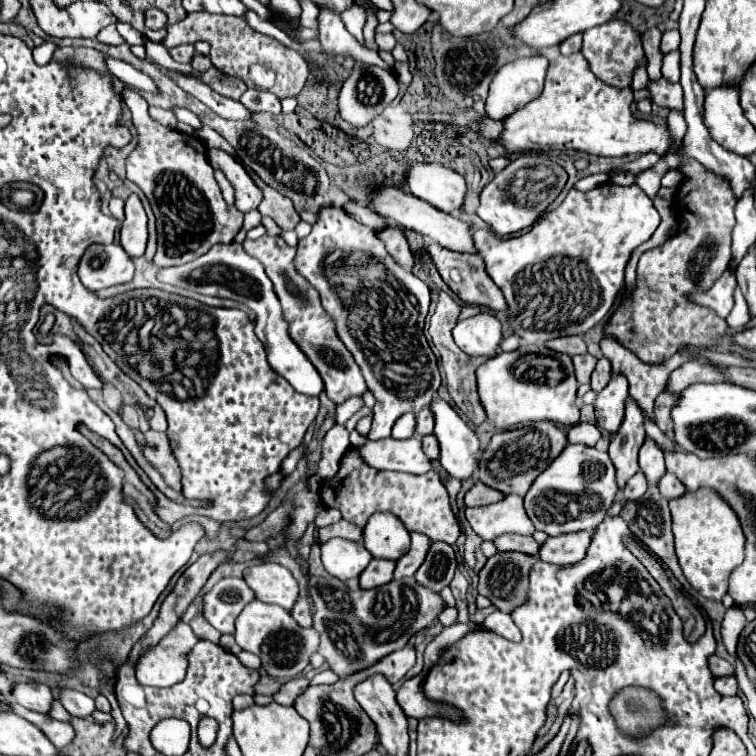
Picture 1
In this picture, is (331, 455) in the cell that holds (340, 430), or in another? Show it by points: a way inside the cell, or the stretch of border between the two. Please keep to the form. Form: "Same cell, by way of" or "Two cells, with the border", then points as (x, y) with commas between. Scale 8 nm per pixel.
Same cell, by way of (332, 455)

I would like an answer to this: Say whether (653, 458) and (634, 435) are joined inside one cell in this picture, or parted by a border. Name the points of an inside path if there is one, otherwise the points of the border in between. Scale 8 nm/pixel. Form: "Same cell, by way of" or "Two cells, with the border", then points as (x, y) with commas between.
Two cells, with the border (639, 470), (639, 450), (640, 447), (644, 444), (645, 438), (647, 436)

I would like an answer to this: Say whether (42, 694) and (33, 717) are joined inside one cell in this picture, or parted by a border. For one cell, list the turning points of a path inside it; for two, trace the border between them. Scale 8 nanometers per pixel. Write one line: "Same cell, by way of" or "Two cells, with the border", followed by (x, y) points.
Two cells, with the border (12, 700), (22, 705), (22, 707), (29, 709), (30, 711), (40, 712), (41, 714), (49, 714)

